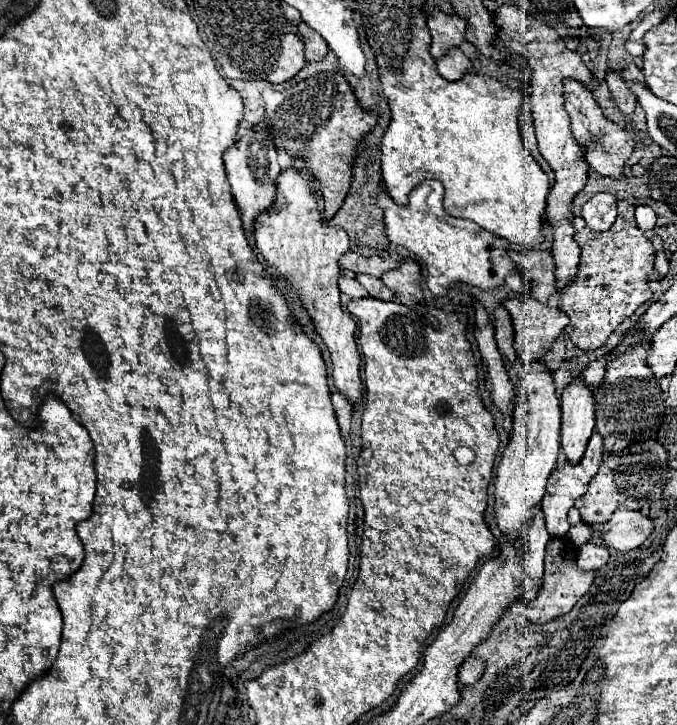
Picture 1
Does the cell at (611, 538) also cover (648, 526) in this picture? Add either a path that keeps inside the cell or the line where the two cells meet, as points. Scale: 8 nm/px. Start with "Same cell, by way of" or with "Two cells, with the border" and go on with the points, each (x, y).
Same cell, by way of (629, 527)

